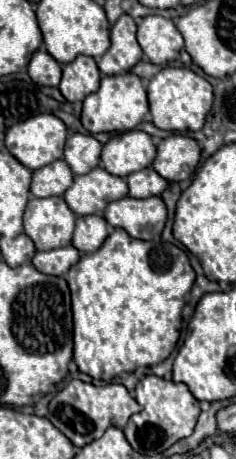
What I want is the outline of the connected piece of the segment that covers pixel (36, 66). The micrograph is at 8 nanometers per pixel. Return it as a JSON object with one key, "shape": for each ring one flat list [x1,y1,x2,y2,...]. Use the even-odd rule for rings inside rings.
{"shape":[[40,48,28,64,28,74,40,86,58,86,62,78,62,66,44,48]]}

